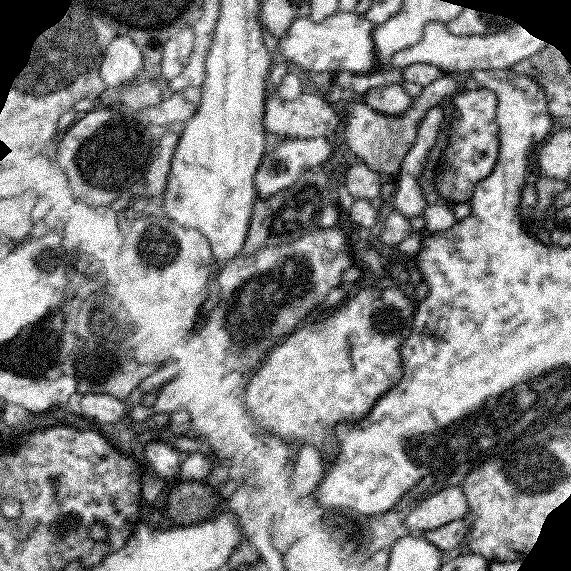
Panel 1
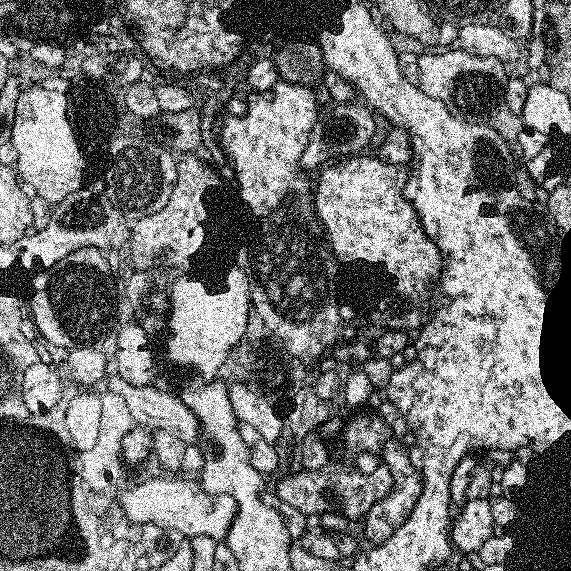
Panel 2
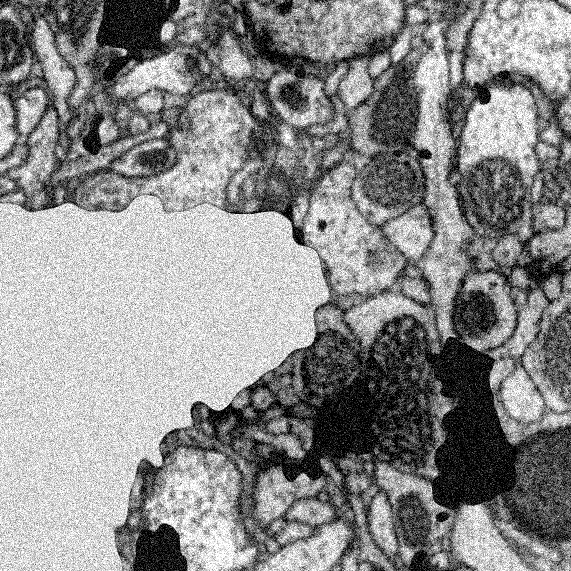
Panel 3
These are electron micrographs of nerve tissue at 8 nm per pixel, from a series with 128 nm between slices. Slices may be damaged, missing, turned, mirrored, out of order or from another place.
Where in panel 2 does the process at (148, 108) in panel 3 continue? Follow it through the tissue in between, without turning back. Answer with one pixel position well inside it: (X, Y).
(408, 63)

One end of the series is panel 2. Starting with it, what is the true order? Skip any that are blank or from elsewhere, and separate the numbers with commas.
2, 1, 3

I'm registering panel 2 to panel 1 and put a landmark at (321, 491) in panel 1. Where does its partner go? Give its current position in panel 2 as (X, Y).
(428, 121)

